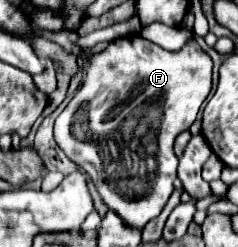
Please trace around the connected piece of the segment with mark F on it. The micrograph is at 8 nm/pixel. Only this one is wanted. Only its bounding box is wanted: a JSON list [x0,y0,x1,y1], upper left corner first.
[56,38,212,230]

